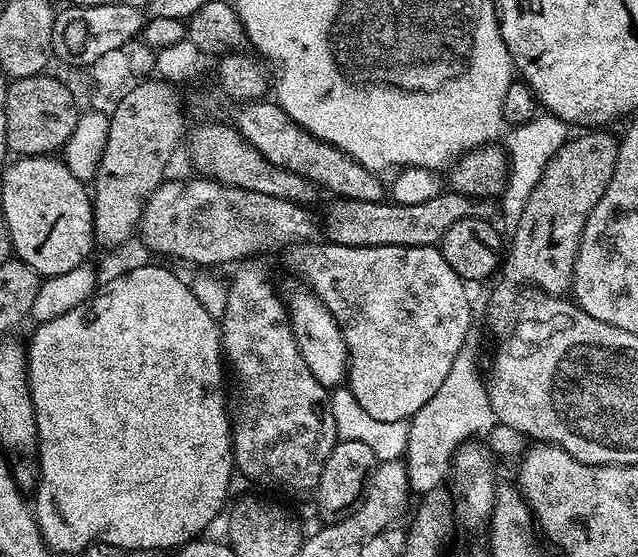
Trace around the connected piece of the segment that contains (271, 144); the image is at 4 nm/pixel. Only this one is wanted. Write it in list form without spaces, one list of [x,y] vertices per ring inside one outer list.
[[[260,98],[254,102],[243,102],[238,105],[233,119],[233,127],[244,136],[267,161],[278,168],[287,168],[306,180],[311,180],[320,189],[328,188],[336,192],[336,197],[361,202],[377,202],[385,196],[385,184],[380,177],[361,166],[348,152],[342,152],[332,144],[319,140],[309,134],[299,124],[294,124],[285,115],[282,108],[274,102]]]

